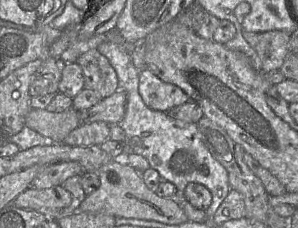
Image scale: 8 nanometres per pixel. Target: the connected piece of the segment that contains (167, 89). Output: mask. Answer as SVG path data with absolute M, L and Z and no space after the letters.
M148 68L139 71L138 90L147 107L161 112L168 112L190 100L181 88L162 81Z

